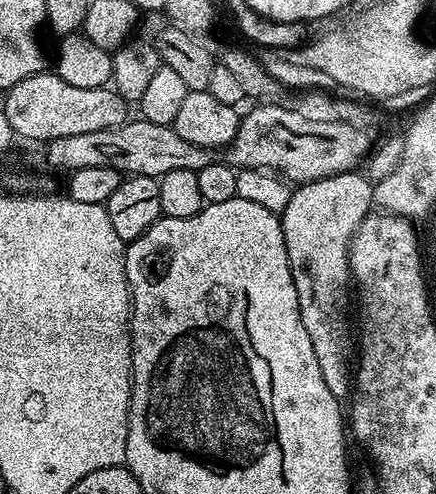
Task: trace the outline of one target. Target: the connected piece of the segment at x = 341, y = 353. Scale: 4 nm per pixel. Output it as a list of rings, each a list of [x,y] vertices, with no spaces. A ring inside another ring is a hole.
[[[350,171],[340,173],[339,175],[331,175],[327,179],[319,179],[318,181],[306,181],[298,184],[292,190],[290,198],[287,199],[287,205],[279,214],[281,218],[281,226],[283,227],[283,239],[287,247],[287,259],[291,267],[291,279],[295,283],[295,295],[299,299],[299,315],[303,319],[303,327],[307,327],[307,335],[311,335],[311,343],[315,347],[315,359],[319,359],[319,371],[323,375],[323,383],[327,383],[331,395],[335,395],[339,399],[348,398],[351,392],[351,353],[349,357],[349,329],[345,326],[345,308],[351,305],[351,278],[349,275],[349,240],[353,238],[353,233],[359,227],[359,223],[374,208],[374,182],[370,180],[364,172]]]

